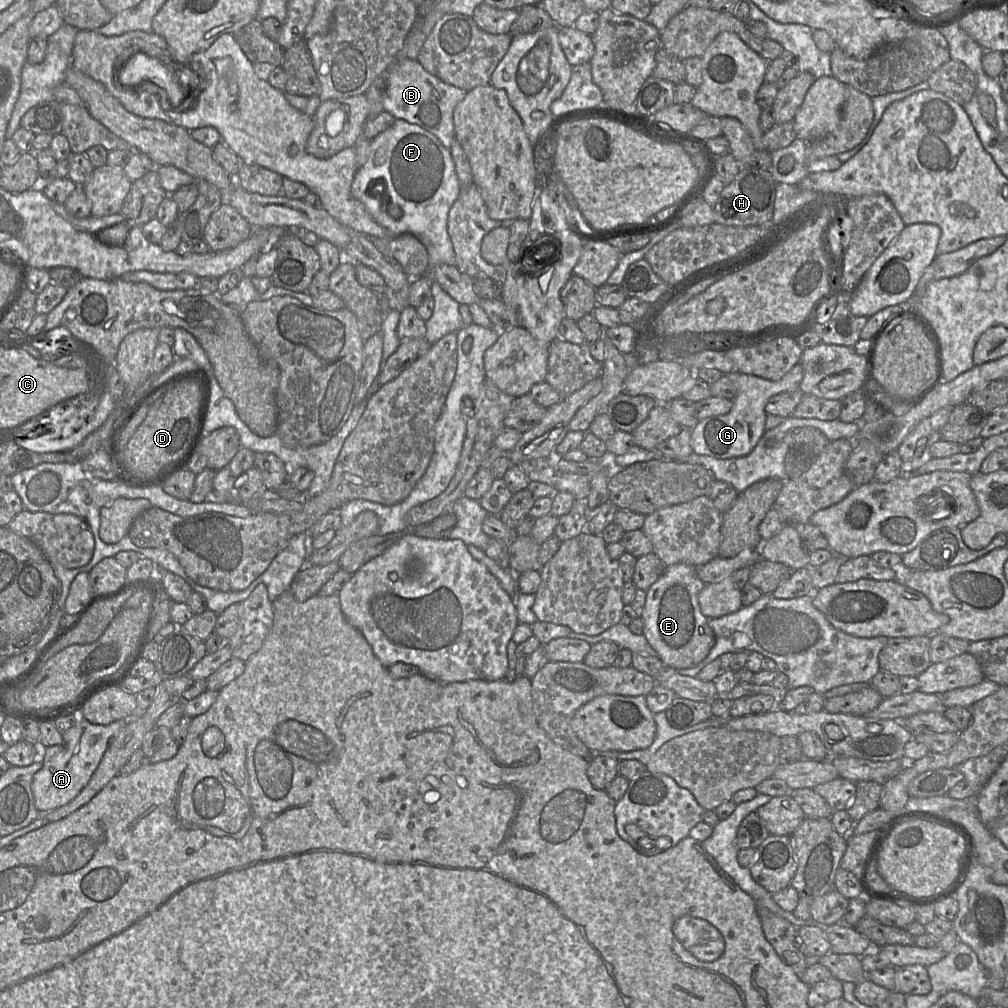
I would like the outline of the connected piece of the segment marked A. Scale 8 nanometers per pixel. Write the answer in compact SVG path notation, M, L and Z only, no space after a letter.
M82 719L62 734L61 744L40 748L43 765L34 775L31 786L35 805L40 813L62 807L78 796L90 781L109 743L125 725L125 720L115 721L109 725L99 725Z

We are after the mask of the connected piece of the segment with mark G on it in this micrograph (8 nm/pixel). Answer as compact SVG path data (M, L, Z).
M801 363L795 364L780 380L767 380L739 371L726 374L736 387L736 397L730 412L705 418L691 429L691 448L694 453L715 458L726 459L745 456L757 445L765 430L765 404L768 399L781 392L799 389L803 378Z

